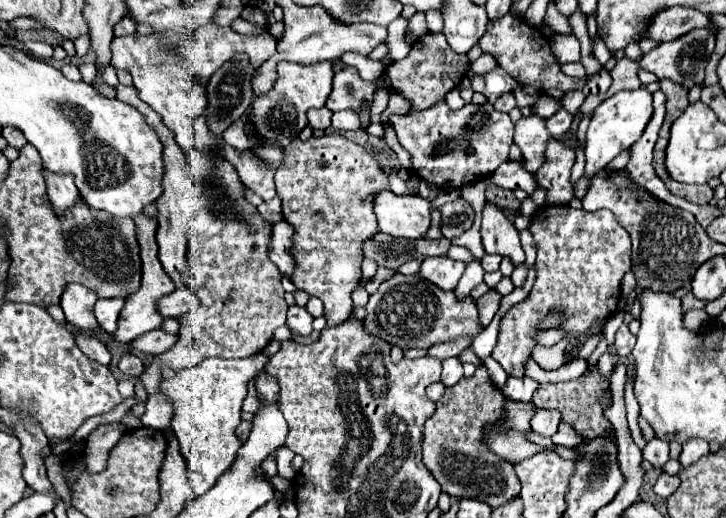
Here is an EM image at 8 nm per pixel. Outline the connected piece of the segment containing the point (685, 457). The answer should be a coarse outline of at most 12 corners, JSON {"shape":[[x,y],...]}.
{"shape":[[690,438],[682,444],[682,464],[708,454],[708,442]]}

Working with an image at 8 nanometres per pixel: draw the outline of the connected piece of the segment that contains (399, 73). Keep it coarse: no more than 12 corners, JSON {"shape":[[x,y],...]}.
{"shape":[[426,34],[384,80],[420,112],[468,70],[442,34]]}

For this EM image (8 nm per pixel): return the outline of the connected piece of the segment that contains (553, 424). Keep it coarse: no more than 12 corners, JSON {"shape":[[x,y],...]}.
{"shape":[[536,408],[530,426],[540,436],[554,436],[562,416]]}

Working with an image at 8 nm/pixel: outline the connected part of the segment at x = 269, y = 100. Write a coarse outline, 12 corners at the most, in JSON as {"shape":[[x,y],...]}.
{"shape":[[332,62],[276,66],[246,122],[286,148],[332,92]]}

